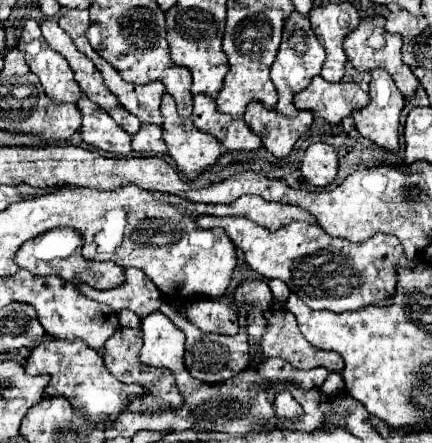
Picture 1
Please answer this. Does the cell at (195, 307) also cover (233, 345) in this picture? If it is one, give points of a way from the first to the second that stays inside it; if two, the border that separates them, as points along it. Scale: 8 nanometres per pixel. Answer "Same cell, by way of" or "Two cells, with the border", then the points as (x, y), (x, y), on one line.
Two cells, with the border (185, 309), (188, 320), (195, 324), (202, 332), (223, 335), (236, 335), (239, 332), (238, 314)

